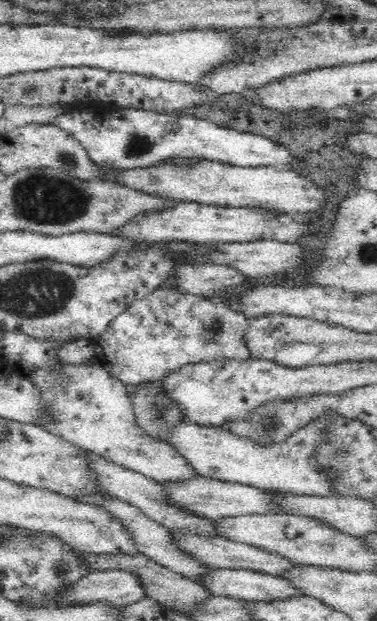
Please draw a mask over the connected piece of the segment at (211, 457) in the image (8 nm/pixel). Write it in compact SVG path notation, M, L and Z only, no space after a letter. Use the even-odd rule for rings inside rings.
M326 417L324 421L310 422L296 430L287 442L270 447L262 447L254 440L240 438L222 426L212 427L182 421L168 433L166 442L176 449L176 452L184 457L186 463L200 476L251 485L261 490L280 489L288 493L332 495L326 474L320 472L314 460L316 445L322 441L324 437L322 433L331 421L331 417Z

